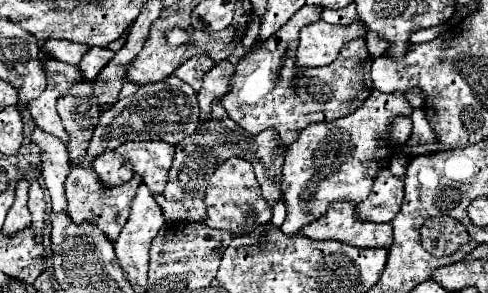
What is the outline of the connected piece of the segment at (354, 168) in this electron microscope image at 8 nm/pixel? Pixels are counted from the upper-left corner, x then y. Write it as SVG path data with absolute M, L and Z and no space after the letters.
M375 90L367 98L367 102L359 110L355 110L353 114L349 114L345 118L339 118L335 122L319 122L319 124L307 126L307 130L303 130L299 134L297 142L287 146L287 154L285 154L281 192L283 192L283 202L287 204L287 218L281 226L283 234L287 234L287 236L299 234L303 230L303 226L319 220L327 212L327 206L331 202L337 202L337 200L347 200L347 202L353 202L353 204L363 202L371 194L375 174L379 170L388 167L390 160L395 155L389 152L389 148L395 146L391 142L393 118L411 116L411 112L413 112L413 108L403 98L403 92L385 94L385 92Z

